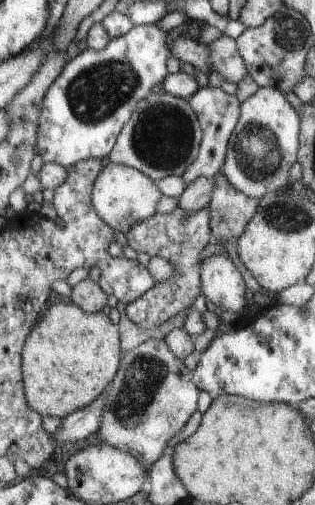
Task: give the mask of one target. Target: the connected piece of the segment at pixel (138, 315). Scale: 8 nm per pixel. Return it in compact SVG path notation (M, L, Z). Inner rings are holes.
M203 206L194 212L187 212L183 208L176 207L169 213L159 213L156 211L151 217L136 223L127 231L125 234L127 245L133 248L136 253L141 251L149 255L157 255L177 265L177 272L173 276L165 279L165 281L155 282L145 294L125 306L125 313L133 323L145 329L154 328L164 324L170 317L179 313L181 309L191 309L195 297L201 294L201 268L199 267L200 263L197 263L197 261L203 257L200 251L210 241L209 221L210 209L207 206Z

